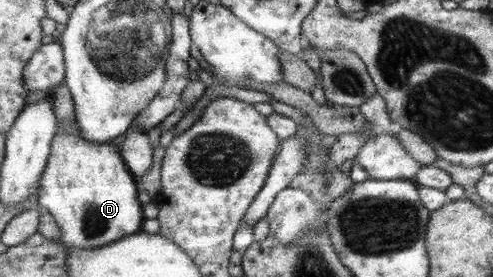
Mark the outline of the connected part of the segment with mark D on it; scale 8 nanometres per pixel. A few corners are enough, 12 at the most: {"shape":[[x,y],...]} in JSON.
{"shape":[[56,125],[39,207],[59,241],[94,249],[142,225],[110,142]]}

